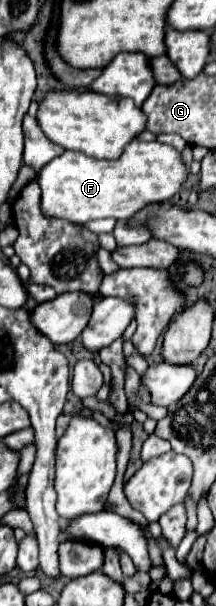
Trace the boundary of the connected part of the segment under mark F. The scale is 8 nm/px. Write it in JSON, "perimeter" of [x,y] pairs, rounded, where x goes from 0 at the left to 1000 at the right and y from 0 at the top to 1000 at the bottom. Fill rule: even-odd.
{"perimeter":[[[616,231],[588,241],[588,251],[569,251],[569,257],[542,264],[449,264],[449,261],[394,257],[384,251],[292,251],[282,257],[236,264],[171,284],[171,297],[199,317],[199,327],[190,327],[199,353],[236,360],[329,363],[347,370],[394,370],[449,360],[542,360],[542,363],[606,360],[616,353],[634,353],[653,343],[690,337],[782,333],[847,310],[866,290],[875,290],[875,277],[856,274],[838,251],[819,251],[782,238],[653,234],[653,231]]]}

